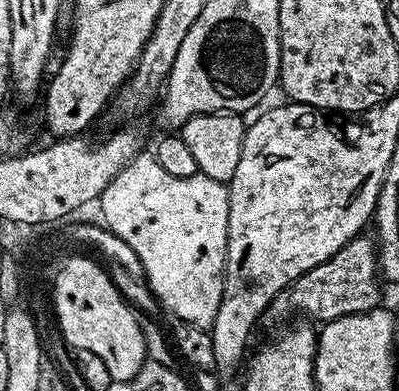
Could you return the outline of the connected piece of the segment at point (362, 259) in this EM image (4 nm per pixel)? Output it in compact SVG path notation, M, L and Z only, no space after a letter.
M358 236L340 248L329 260L299 276L288 289L283 290L267 311L268 317L281 322L292 314L306 314L317 324L324 324L352 314L378 309L381 302L382 279L377 269L377 244L372 237Z

